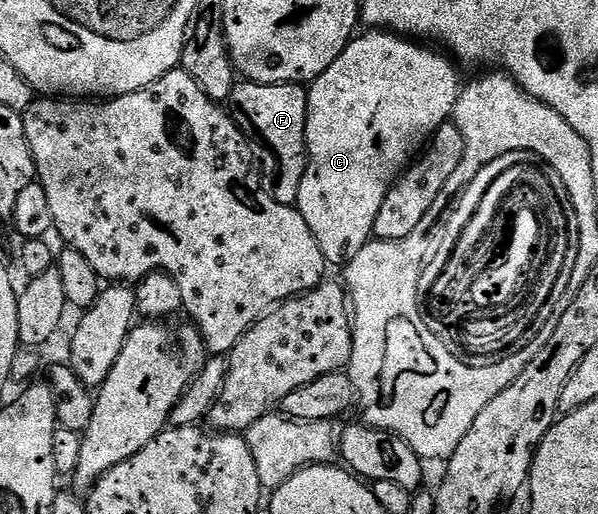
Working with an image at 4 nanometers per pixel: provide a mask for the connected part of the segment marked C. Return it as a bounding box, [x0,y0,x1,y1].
[297,31,461,266]

